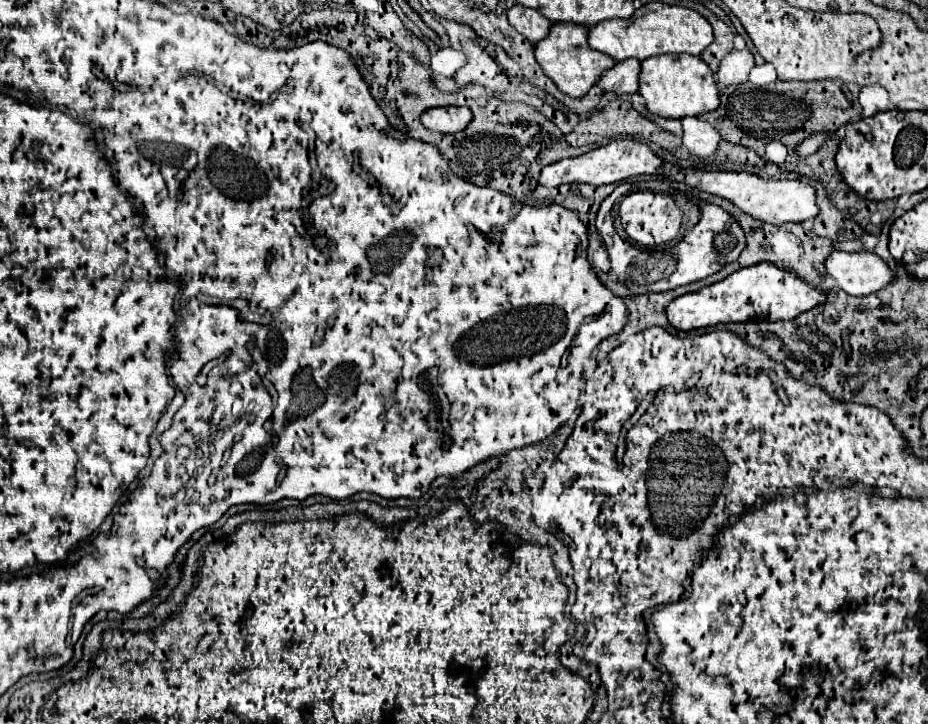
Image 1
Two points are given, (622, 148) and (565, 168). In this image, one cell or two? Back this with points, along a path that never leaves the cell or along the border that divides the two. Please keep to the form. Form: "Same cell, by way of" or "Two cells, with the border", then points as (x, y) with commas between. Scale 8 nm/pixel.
Same cell, by way of (592, 164)

